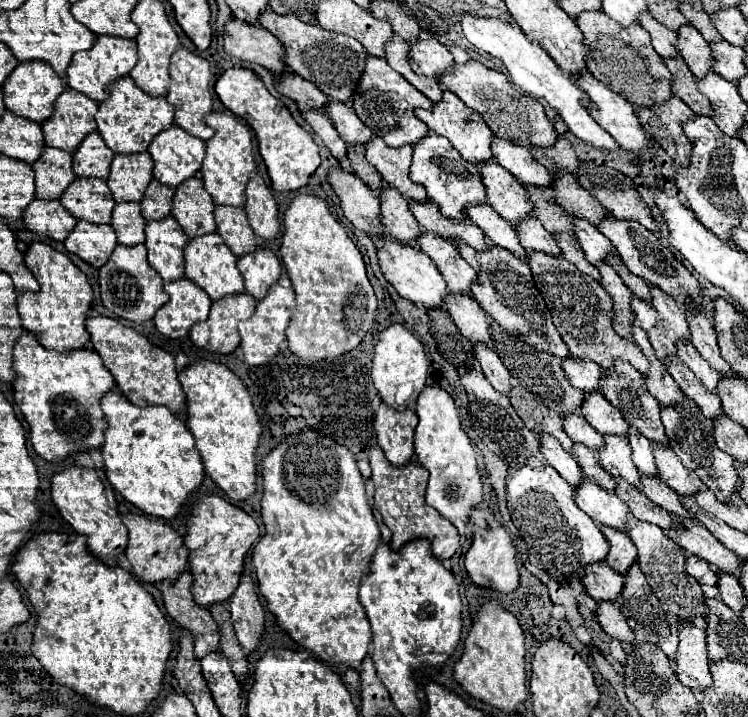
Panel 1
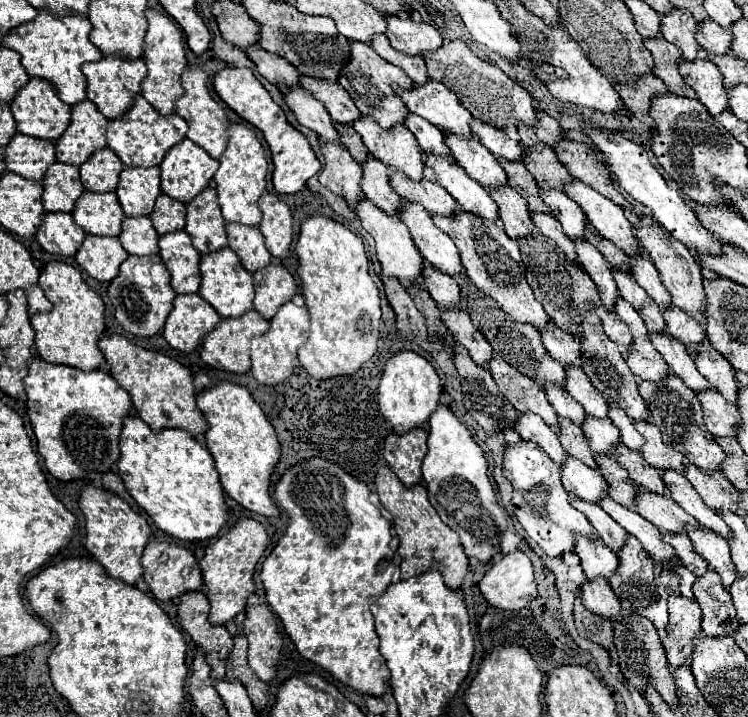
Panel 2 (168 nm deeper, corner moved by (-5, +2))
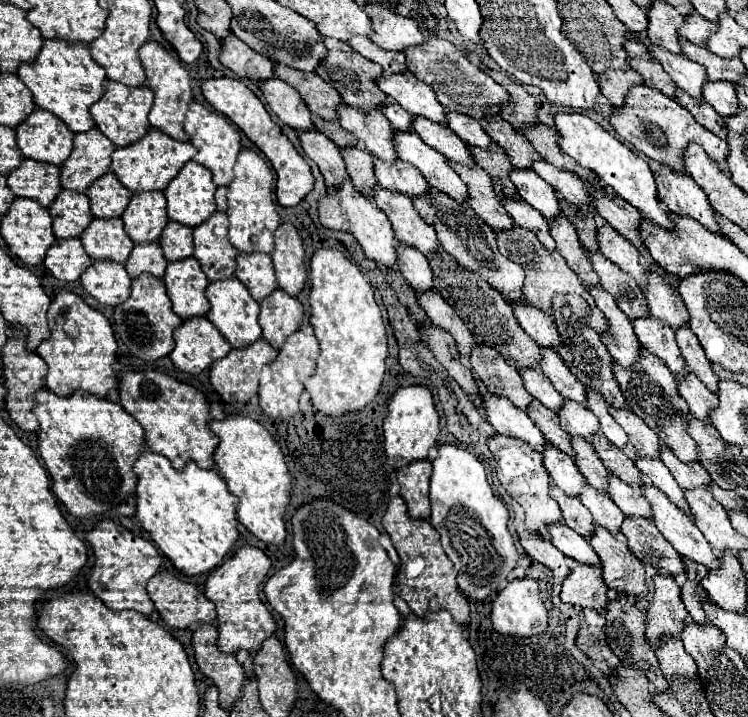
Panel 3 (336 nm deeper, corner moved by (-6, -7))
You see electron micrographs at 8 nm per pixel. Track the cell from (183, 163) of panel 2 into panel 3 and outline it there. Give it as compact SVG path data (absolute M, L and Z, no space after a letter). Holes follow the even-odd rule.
M188 161L164 191L168 199L168 217L192 229L198 227L216 211L214 191L212 173L206 167Z

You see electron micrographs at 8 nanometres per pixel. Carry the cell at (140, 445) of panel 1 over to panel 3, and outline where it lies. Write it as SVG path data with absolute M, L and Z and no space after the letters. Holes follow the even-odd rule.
M152 451L140 455L134 471L138 475L136 517L154 545L188 577L218 567L238 541L236 497L228 491L224 479L216 471L200 469L196 463L176 471L164 455Z

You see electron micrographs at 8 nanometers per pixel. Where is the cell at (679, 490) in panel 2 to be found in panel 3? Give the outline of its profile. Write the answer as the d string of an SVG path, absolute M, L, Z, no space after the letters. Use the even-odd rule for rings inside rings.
M634 455L634 463L636 467L640 469L640 473L644 477L648 477L648 481L652 485L656 485L658 489L662 489L666 493L666 497L676 505L680 507L682 511L688 513L688 503L684 499L684 491L678 487L678 483L672 479L668 467L660 461L660 459L648 459L648 457L640 457L640 455Z

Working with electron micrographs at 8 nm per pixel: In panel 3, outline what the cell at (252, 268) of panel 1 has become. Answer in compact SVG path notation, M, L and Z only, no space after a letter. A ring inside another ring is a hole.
M276 289L270 297L260 303L260 327L262 337L276 349L284 345L288 335L300 329L304 319L304 309L296 297L286 295L282 289Z

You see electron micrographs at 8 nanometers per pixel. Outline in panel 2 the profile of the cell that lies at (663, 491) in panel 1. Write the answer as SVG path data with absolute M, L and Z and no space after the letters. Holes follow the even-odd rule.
M619 444L617 448L619 450L617 450L617 458L615 460L629 472L629 476L631 476L631 480L635 484L643 486L647 492L657 492L657 494L665 494L667 492L667 486L661 480L659 470L655 470L651 464L647 464L647 460L639 452L633 452L623 444Z

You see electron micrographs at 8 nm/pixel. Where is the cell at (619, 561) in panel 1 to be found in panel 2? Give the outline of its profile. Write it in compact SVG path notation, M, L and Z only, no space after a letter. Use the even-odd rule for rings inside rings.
M571 498L571 504L581 510L589 522L593 524L595 532L599 534L599 538L613 550L613 552L619 552L623 548L623 544L627 542L629 534L627 530L623 530L623 526L619 526L613 518L609 518L609 514L597 506L597 504L591 504L591 502L585 502L585 500L579 500L579 498Z

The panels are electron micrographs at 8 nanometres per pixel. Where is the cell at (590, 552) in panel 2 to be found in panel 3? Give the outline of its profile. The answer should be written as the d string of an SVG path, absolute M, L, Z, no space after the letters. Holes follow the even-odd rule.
M564 523L548 527L548 533L550 533L552 545L558 547L558 551L562 551L564 555L572 557L574 561L586 563L586 565L600 565L600 559L592 551L590 543L586 543L586 539L582 535L578 535L570 527L566 527Z

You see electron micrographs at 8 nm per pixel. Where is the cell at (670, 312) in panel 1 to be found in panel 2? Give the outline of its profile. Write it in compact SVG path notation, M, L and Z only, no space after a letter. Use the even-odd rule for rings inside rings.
M635 256L631 258L631 274L637 280L637 284L661 306L671 306L671 294L667 294L667 288L663 282L659 282L659 272L655 270L653 262L647 256Z

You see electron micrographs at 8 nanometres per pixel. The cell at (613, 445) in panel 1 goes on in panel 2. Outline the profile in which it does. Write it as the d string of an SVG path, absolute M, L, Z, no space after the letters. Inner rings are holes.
M589 416L583 422L583 432L587 436L591 452L607 454L607 456L615 458L615 448L619 446L621 438L619 438L619 428L615 428L609 418L599 420L595 416Z

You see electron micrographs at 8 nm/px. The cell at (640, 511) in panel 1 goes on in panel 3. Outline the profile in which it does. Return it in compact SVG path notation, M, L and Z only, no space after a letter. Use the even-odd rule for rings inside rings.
M570 437L570 443L574 449L574 463L578 471L586 477L588 483L592 483L592 487L608 491L608 469L600 463L592 445L580 437Z

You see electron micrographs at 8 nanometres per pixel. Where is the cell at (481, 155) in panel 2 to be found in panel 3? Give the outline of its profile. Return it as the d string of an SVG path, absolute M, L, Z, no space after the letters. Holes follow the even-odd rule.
M412 115L412 129L424 143L434 147L446 159L450 159L454 163L472 165L472 167L476 165L472 161L468 145L454 131L450 131L446 125L432 123L430 119L420 119L420 115Z

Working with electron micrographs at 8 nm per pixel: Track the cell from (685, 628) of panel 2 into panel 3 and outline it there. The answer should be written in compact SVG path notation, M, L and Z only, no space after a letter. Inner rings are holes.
M658 573L652 577L654 581L654 595L650 607L646 609L646 639L652 645L660 645L664 635L678 637L686 619L688 611L680 599L680 587L668 573Z

